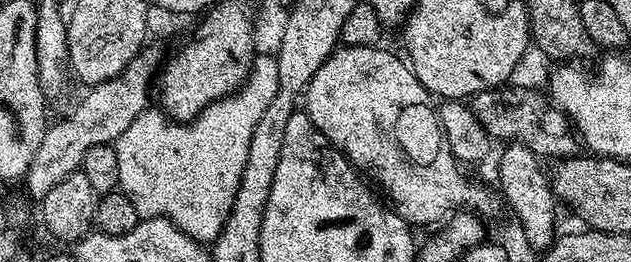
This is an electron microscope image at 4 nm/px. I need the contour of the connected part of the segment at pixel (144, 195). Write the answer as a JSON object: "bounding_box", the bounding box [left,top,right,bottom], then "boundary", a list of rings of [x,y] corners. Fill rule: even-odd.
{"bounding_box":[115,53,279,244],"boundary":[[[258,53],[253,59],[249,79],[241,85],[240,90],[212,102],[192,122],[174,122],[157,108],[144,110],[115,143],[119,156],[119,190],[129,197],[131,204],[135,204],[138,219],[169,218],[187,236],[202,244],[212,244],[235,204],[255,126],[278,92],[279,68],[276,57],[272,53]]]}

